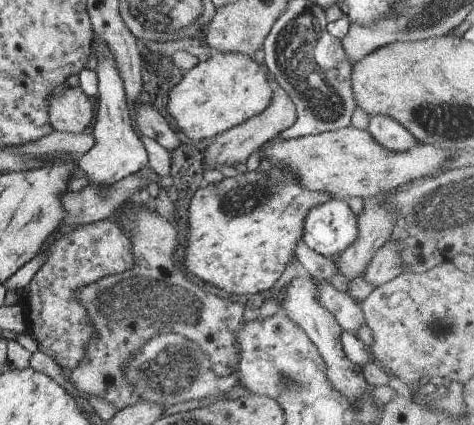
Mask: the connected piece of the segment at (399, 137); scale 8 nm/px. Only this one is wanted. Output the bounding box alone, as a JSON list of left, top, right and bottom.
[367,116,419,152]

